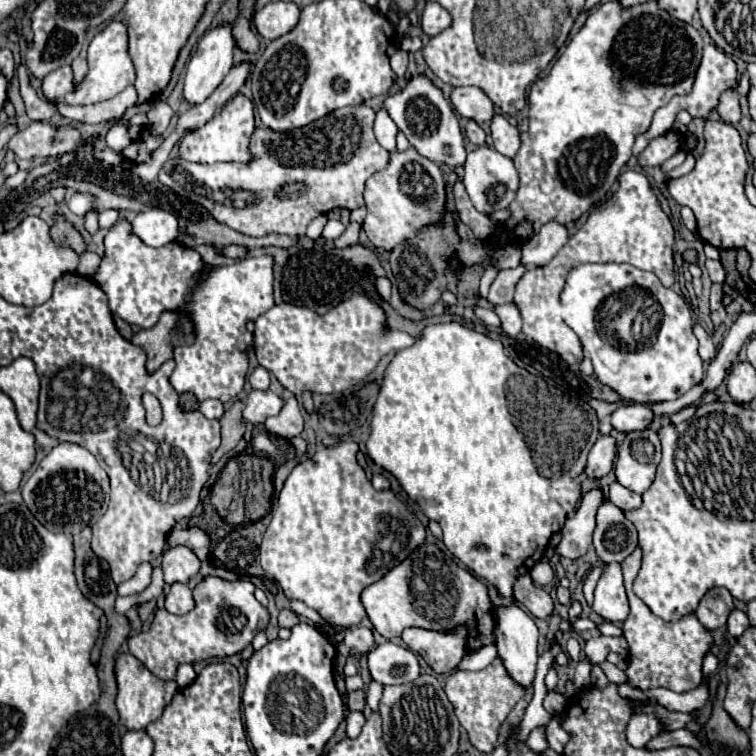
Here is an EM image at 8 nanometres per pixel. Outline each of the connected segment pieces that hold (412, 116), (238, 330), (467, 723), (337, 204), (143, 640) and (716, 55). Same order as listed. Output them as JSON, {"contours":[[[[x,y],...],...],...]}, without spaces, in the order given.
{"contours":[[[[425,74],[413,76],[399,92],[385,96],[383,108],[397,124],[399,132],[407,136],[409,144],[419,154],[423,154],[425,158],[431,158],[437,166],[443,166],[445,172],[455,172],[463,168],[463,162],[467,160],[465,134],[459,126],[459,120],[455,116],[451,102],[445,98],[441,88],[437,88]]],[[[121,220],[107,232],[105,254],[91,280],[103,288],[109,298],[109,308],[117,316],[141,328],[151,328],[155,314],[163,310],[181,308],[189,312],[195,322],[197,340],[191,348],[175,348],[173,358],[177,366],[169,382],[177,394],[193,392],[199,402],[205,398],[229,402],[245,384],[247,350],[251,346],[251,334],[245,324],[273,306],[273,262],[273,256],[243,258],[209,272],[201,282],[193,282],[191,274],[203,266],[197,252],[179,242],[163,248],[145,246],[131,234],[131,224]]],[[[497,658],[493,664],[489,664],[487,668],[479,670],[479,672],[463,672],[463,670],[453,672],[445,682],[445,694],[447,694],[449,702],[453,704],[461,726],[467,730],[471,744],[477,750],[489,754],[489,752],[493,752],[493,748],[499,740],[499,730],[501,730],[503,722],[507,720],[513,706],[523,698],[525,690],[507,676],[505,668],[501,666],[501,662]]],[[[367,104],[339,108],[303,128],[273,132],[257,128],[251,136],[253,160],[249,164],[217,162],[193,164],[181,158],[167,160],[159,172],[159,182],[177,194],[199,194],[195,186],[205,186],[197,202],[221,224],[247,234],[265,236],[269,232],[303,236],[307,224],[333,208],[355,210],[363,206],[363,188],[371,174],[387,168],[391,154],[379,146],[373,134],[375,110]]],[[[205,576],[195,588],[195,608],[183,616],[169,614],[165,608],[155,612],[149,630],[129,638],[129,652],[143,662],[157,678],[175,680],[179,664],[195,664],[209,658],[229,658],[251,644],[257,630],[263,630],[269,622],[269,612],[253,596],[255,584],[241,580],[223,580],[217,576]]],[[[707,44],[707,46],[703,48],[703,58],[701,58],[701,64],[699,64],[699,70],[697,70],[697,76],[695,76],[693,90],[691,90],[687,96],[675,96],[667,106],[659,108],[659,110],[655,112],[651,126],[649,126],[643,134],[637,136],[633,154],[635,154],[635,156],[641,154],[653,138],[657,138],[659,134],[665,134],[665,132],[671,128],[671,124],[673,124],[673,120],[675,120],[675,114],[677,114],[679,110],[687,110],[693,118],[701,118],[701,120],[709,118],[709,114],[711,114],[711,112],[715,110],[715,106],[719,104],[719,98],[721,98],[723,90],[729,90],[729,88],[735,88],[735,86],[737,86],[737,76],[739,76],[737,64],[735,64],[727,54],[723,54],[717,46]]]]}

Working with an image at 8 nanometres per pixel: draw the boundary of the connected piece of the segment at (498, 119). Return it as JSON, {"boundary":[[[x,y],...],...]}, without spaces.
{"boundary":[[[495,114],[491,120],[491,136],[495,142],[495,150],[507,158],[515,158],[519,152],[519,130],[507,122],[505,116]]]}

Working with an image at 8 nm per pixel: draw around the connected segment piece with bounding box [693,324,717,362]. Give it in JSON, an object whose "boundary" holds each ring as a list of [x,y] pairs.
{"boundary":[[[695,324],[695,326],[693,326],[693,332],[695,332],[697,340],[699,340],[699,356],[701,356],[705,362],[709,362],[711,358],[715,358],[717,348],[713,346],[713,342],[711,342],[709,334],[707,334],[699,324]]]}

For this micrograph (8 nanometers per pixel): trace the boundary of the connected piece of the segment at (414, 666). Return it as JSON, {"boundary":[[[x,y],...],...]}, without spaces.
{"boundary":[[[393,642],[375,646],[367,656],[367,664],[371,678],[381,684],[405,684],[419,676],[417,656]]]}

